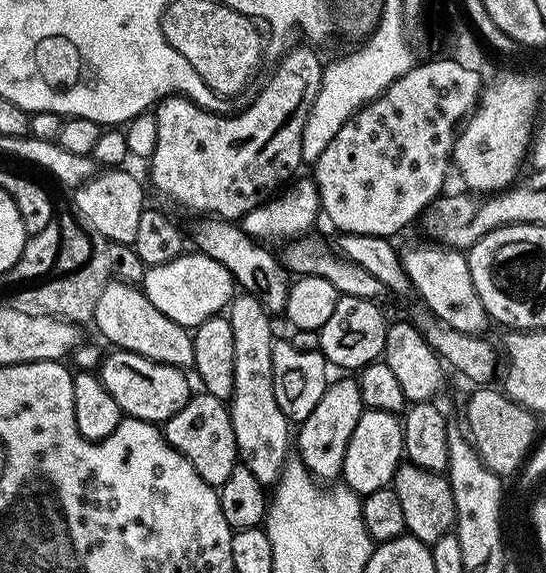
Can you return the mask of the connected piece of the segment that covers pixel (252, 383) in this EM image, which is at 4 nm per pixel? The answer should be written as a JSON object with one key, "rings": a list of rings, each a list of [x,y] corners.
{"rings":[[[250,293],[233,296],[226,313],[230,327],[234,329],[234,391],[228,405],[228,414],[234,423],[234,437],[239,464],[254,471],[265,487],[275,486],[280,472],[289,460],[290,422],[274,399],[272,378],[273,318]]]}

